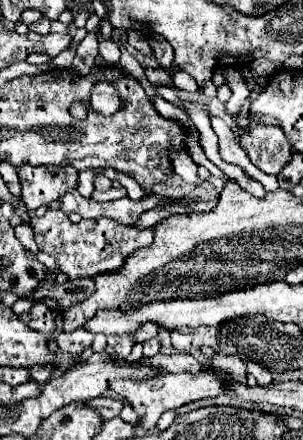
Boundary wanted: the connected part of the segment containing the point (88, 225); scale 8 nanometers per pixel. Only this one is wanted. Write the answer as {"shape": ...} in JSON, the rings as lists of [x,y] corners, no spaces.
{"shape":[[[47,210],[45,216],[33,216],[31,226],[35,230],[35,242],[41,252],[51,254],[57,260],[59,270],[69,278],[91,278],[99,272],[109,272],[109,270],[119,270],[125,258],[151,244],[153,242],[153,230],[137,230],[133,226],[119,224],[109,218],[99,218],[99,220],[81,220],[79,224],[71,224],[71,220],[61,212],[61,210]]]}

